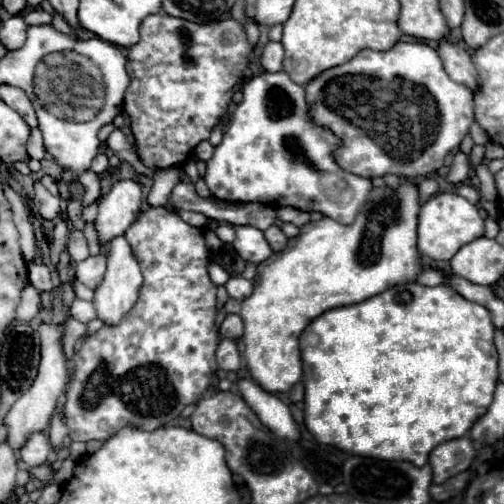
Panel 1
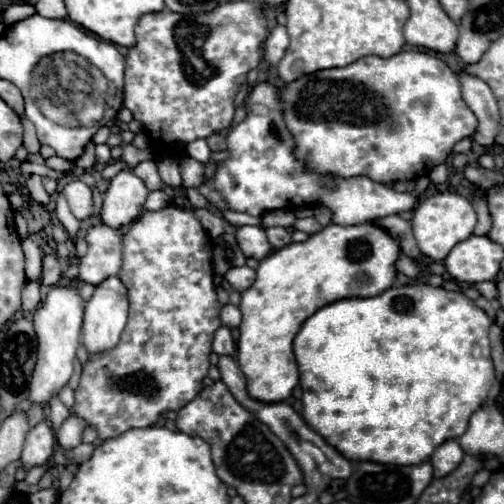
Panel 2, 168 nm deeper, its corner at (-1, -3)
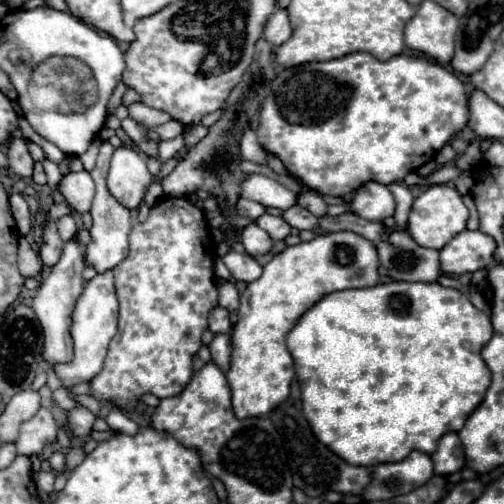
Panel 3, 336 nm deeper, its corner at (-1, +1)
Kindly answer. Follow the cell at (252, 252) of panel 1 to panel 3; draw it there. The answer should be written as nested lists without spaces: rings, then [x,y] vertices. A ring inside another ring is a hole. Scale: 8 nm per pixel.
[[[248,224],[242,232],[242,246],[250,256],[262,256],[270,252],[272,238],[258,224]]]

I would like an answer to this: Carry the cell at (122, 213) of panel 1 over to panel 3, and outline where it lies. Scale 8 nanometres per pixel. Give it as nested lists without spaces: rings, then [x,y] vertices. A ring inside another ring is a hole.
[[[120,146],[116,148],[110,172],[108,172],[108,190],[110,194],[126,208],[138,208],[144,200],[144,194],[152,182],[152,174],[146,166],[146,156],[138,148]]]

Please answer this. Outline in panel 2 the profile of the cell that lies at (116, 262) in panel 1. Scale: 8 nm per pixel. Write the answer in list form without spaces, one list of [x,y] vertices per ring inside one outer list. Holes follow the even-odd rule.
[[[118,276],[106,278],[104,282],[100,282],[92,294],[92,298],[86,302],[84,308],[84,326],[82,326],[82,344],[86,346],[88,354],[102,354],[112,350],[112,346],[116,346],[116,342],[120,340],[120,334],[126,326],[128,320],[128,294],[124,284],[120,282]]]

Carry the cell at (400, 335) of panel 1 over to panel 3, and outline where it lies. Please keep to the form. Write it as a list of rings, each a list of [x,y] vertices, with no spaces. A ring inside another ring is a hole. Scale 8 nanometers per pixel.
[[[388,282],[378,284],[372,288],[360,288],[360,290],[340,290],[324,296],[320,302],[316,302],[292,328],[292,332],[286,338],[286,346],[294,358],[296,376],[302,388],[302,412],[308,418],[308,424],[312,426],[312,432],[320,442],[324,442],[334,454],[340,454],[348,464],[354,466],[376,466],[380,462],[400,462],[404,460],[412,450],[420,450],[426,454],[432,454],[436,450],[436,442],[446,432],[460,432],[470,412],[484,400],[484,394],[490,386],[490,370],[486,362],[480,356],[480,350],[490,342],[492,338],[492,324],[490,316],[486,316],[482,310],[474,308],[468,296],[464,296],[460,290],[444,288],[438,282]]]

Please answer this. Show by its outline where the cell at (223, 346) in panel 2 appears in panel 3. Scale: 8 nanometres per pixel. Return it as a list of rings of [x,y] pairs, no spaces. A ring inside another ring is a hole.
[[[216,306],[216,310],[212,310],[212,314],[208,316],[208,324],[210,324],[212,334],[230,334],[230,330],[232,330],[228,310],[224,310],[220,306]]]

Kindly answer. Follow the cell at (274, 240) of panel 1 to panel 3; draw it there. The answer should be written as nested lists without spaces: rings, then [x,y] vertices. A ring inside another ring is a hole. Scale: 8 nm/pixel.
[[[270,214],[260,216],[260,218],[256,220],[256,224],[258,224],[262,230],[266,230],[272,240],[284,240],[284,238],[290,234],[290,230],[292,230],[292,228],[288,226],[288,222],[284,222],[280,216],[270,216]]]

